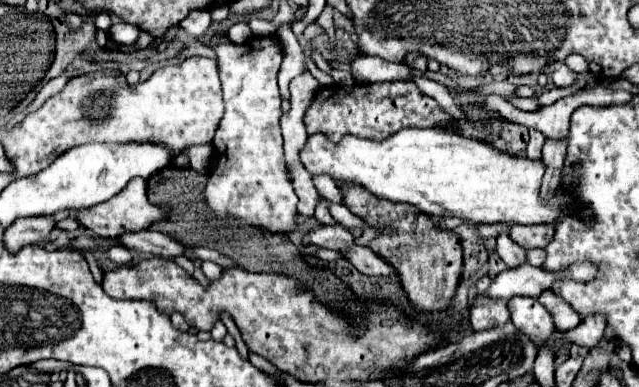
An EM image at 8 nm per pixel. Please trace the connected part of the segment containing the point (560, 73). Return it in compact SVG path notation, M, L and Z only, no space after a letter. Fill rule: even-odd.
M559 65L559 67L553 71L551 77L553 77L555 87L571 87L573 81L575 81L575 75L577 75L577 73L569 71L567 65Z

